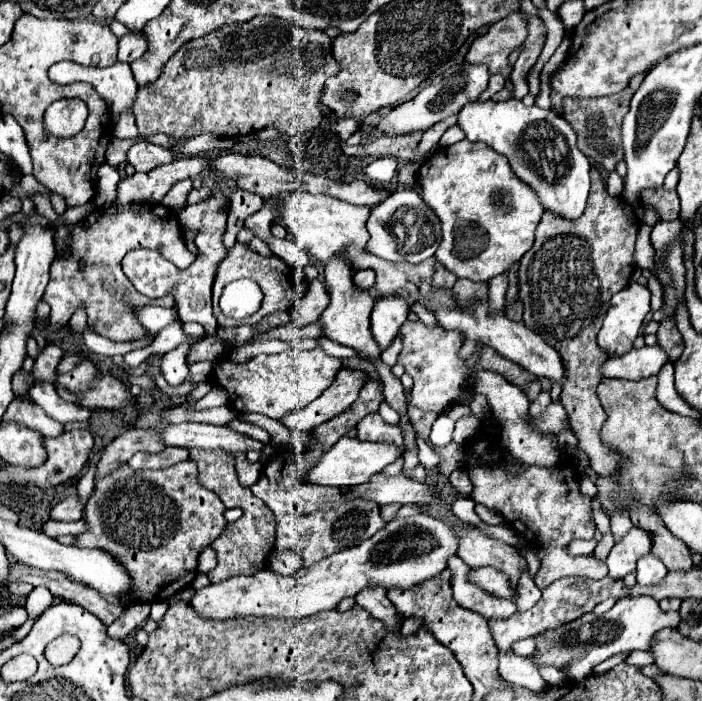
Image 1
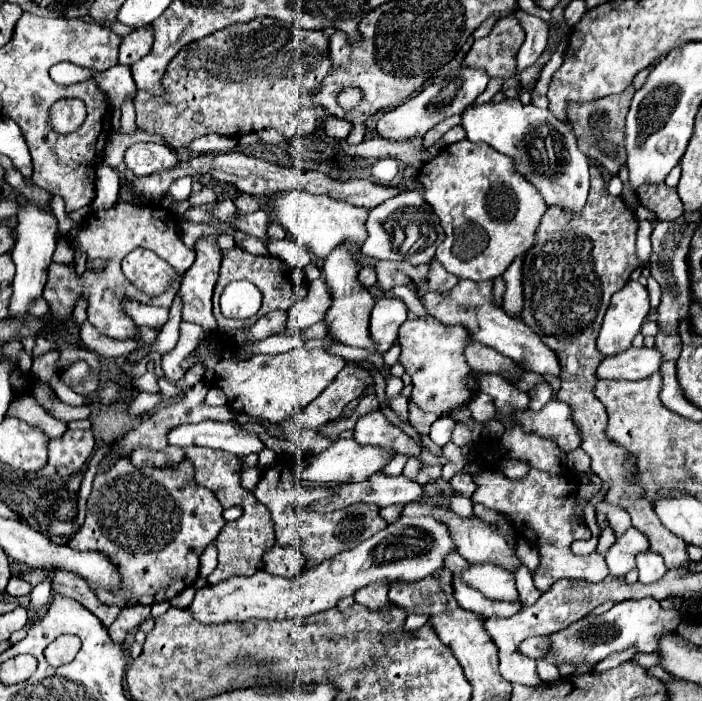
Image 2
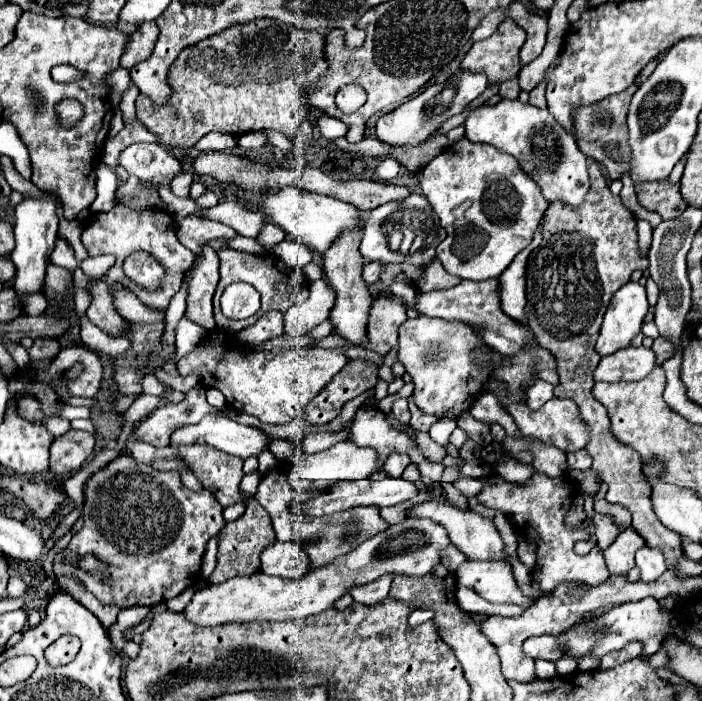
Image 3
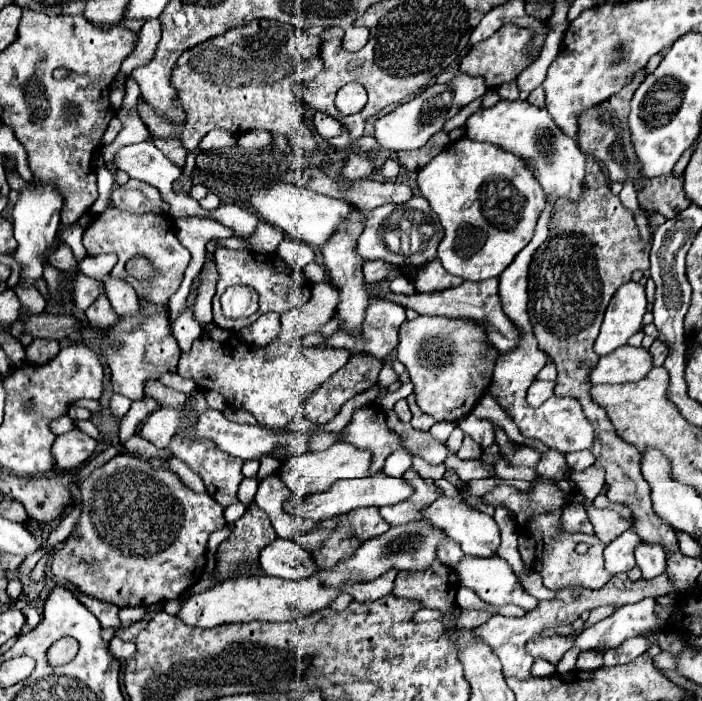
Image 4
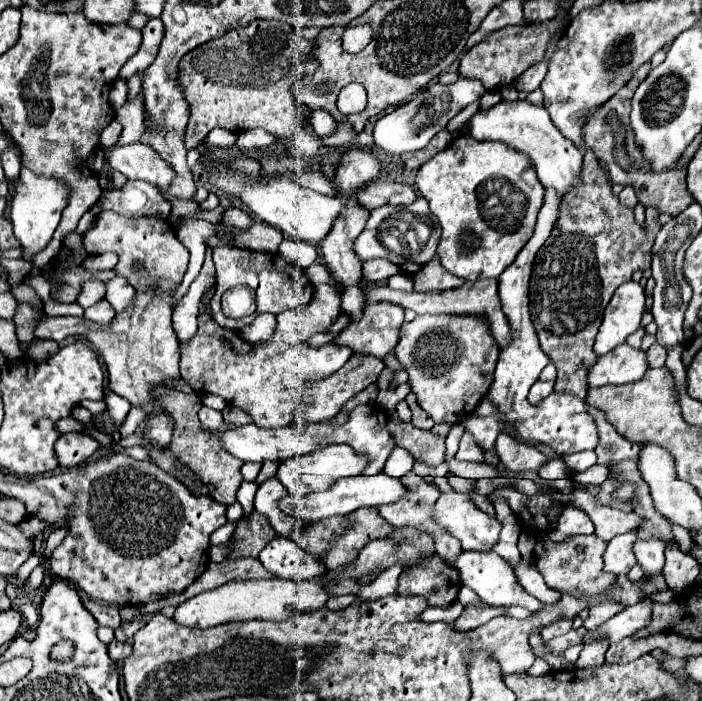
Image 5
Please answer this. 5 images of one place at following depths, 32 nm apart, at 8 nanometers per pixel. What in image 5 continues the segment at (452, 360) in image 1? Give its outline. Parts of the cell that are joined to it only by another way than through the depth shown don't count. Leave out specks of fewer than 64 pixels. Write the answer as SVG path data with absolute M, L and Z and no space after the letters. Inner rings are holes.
M442 314L416 316L412 322L404 322L394 354L410 374L408 382L420 408L428 412L434 422L456 424L464 422L486 396L500 350L488 332L486 320Z

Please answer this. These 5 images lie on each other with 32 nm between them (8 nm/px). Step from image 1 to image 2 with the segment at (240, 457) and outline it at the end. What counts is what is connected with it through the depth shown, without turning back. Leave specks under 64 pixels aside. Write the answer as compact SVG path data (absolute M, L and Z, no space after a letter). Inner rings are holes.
M242 464L242 468L240 468L240 482L242 482L242 486L246 488L246 490L252 490L256 484L258 484L258 480L260 480L260 474L262 474L262 470L260 470L260 466L252 466L252 468L246 468L244 464Z

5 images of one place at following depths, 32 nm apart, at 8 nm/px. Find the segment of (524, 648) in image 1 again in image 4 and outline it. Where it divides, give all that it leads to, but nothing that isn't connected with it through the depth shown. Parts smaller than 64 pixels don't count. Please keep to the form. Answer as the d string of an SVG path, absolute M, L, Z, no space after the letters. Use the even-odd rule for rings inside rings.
M550 636L550 638L534 638L526 644L526 652L532 654L534 658L544 658L550 662L558 662L566 650L572 648L570 636Z

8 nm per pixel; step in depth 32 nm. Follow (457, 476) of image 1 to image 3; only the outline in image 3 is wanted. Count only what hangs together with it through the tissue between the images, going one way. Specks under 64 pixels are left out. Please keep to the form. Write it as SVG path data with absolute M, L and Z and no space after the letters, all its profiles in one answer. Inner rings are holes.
M458 476L452 484L466 498L476 496L484 486L488 486L486 482L482 482L479 479L464 478L461 476Z

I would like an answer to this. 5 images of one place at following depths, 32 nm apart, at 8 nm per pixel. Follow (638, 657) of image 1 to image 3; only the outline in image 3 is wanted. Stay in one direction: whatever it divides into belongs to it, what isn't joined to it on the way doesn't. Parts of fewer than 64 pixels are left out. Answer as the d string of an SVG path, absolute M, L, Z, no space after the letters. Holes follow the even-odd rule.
M660 649L656 654L652 656L644 656L642 658L648 662L653 668L667 668L668 667L668 655L664 649Z

